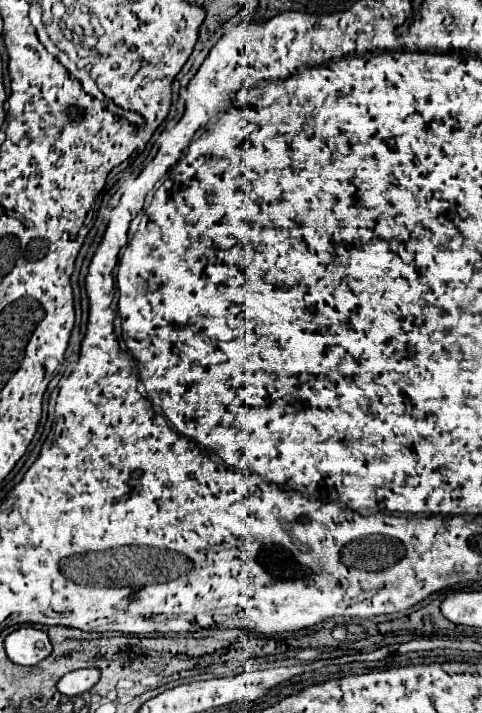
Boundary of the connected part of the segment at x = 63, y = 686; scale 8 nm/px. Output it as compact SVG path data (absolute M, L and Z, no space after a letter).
M79 669L79 671L67 673L65 677L59 679L57 691L67 697L77 697L77 695L83 695L85 691L89 691L97 681L99 681L97 669Z

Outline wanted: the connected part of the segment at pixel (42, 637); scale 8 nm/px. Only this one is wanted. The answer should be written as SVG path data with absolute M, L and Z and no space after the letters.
M21 627L7 635L5 653L17 665L37 665L51 655L49 637L35 627Z

